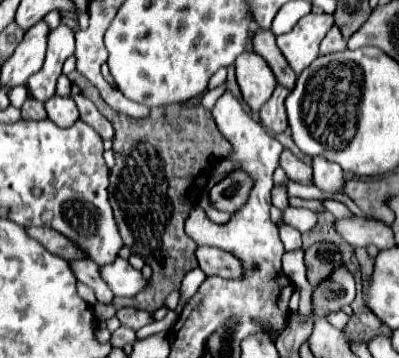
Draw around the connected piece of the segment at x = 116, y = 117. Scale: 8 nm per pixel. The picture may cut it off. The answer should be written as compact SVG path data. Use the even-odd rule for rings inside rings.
M78 70L70 72L68 80L74 82L82 90L82 94L98 106L98 110L112 122L116 130L116 136L114 136L116 166L110 172L110 190L108 190L110 204L112 204L114 218L118 222L124 246L128 246L134 254L138 254L152 266L150 290L144 290L134 298L114 298L110 304L96 302L92 308L96 316L100 316L102 320L108 320L124 306L154 312L160 306L164 306L166 296L172 290L180 288L186 272L198 266L198 260L194 256L196 242L184 232L184 222L190 210L196 208L198 196L208 184L212 168L218 164L220 158L226 158L232 152L232 146L218 130L212 110L206 110L202 104L158 106L148 116L150 120L156 120L156 124L148 128L144 120L138 122L136 118L130 118L106 106L96 86L88 78L78 74ZM148 130L156 132L156 172L152 172L150 156L134 158L136 154L146 154L142 152L142 148L140 152L136 150L138 150L138 144L142 146L150 138ZM138 160L144 160L144 162L138 162ZM140 174L144 174L144 178L140 178Z

